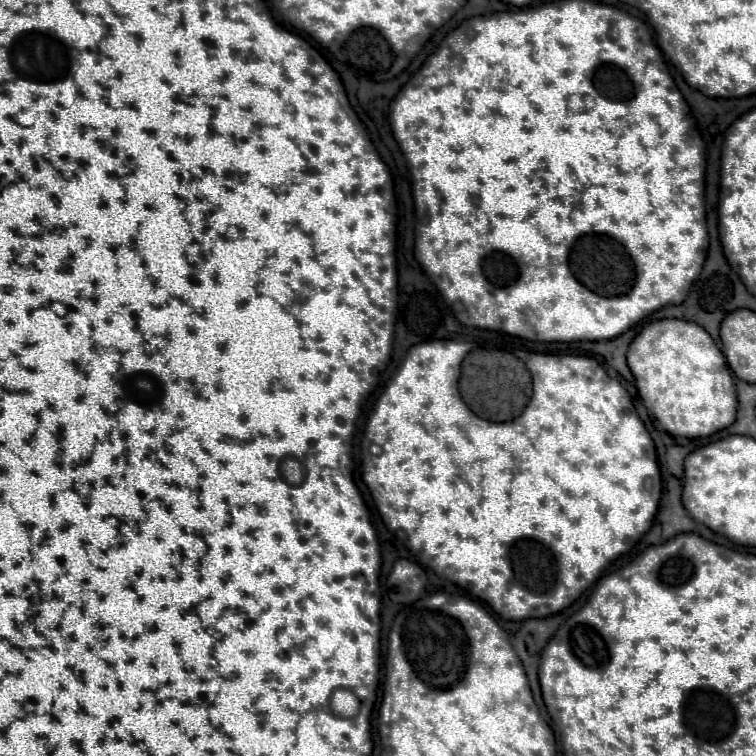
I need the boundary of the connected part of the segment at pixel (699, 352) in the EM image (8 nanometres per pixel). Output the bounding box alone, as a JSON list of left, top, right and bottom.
[628,318,738,438]

